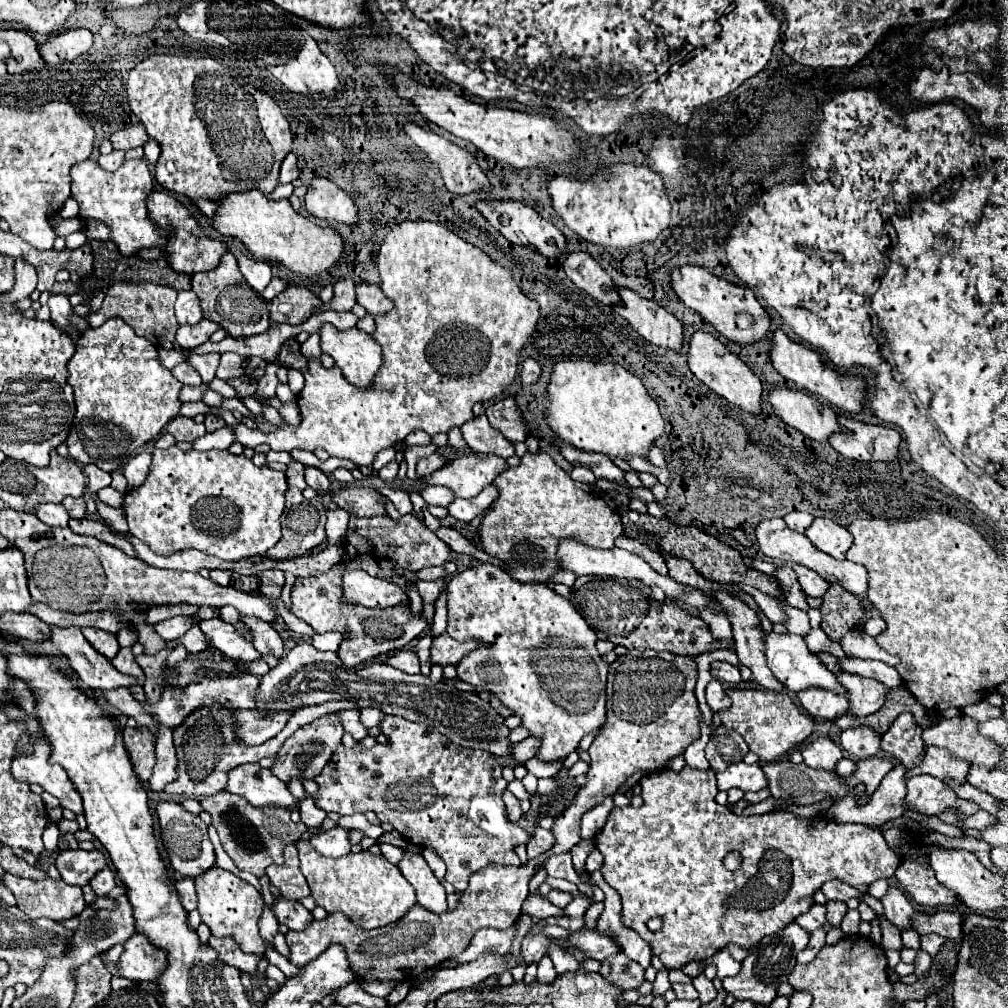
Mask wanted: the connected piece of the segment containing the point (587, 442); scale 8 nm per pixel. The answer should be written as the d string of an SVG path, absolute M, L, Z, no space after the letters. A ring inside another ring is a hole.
M561 360L553 366L547 384L549 404L543 418L567 444L605 456L645 456L655 438L663 434L663 418L657 402L647 394L643 382L613 362Z

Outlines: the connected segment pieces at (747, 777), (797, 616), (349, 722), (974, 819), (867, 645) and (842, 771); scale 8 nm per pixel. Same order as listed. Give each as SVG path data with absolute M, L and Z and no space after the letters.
M739 762L739 764L731 764L725 772L717 772L717 788L727 792L731 788L739 788L743 792L749 792L749 790L761 790L767 786L767 778L761 770L759 764L745 764L745 762Z
M779 598L779 602L783 604L783 608L785 608L785 612L787 612L787 618L789 618L789 620L785 622L787 630L793 632L793 634L799 634L799 636L807 634L807 632L811 630L811 626L809 626L809 618L807 618L807 612L805 612L805 610L799 610L799 608L791 608L789 604L785 604L783 598Z
M357 708L353 710L343 710L343 712L337 712L339 718L341 718L341 724L345 728L345 732L349 732L357 742L363 740L365 736L369 736L369 730L361 724L361 714Z
M983 810L963 820L963 828L975 828L975 830L985 830L987 826L993 826L993 824L997 824L997 820Z
M855 628L855 632L851 630L849 634L845 634L841 638L841 646L847 656L855 656L855 658L863 658L863 660L881 660L893 668L899 664L897 656L891 656L885 650L881 650L877 646L877 642L859 628Z
M842 758L836 766L834 772L841 777L847 777L856 770L856 763L848 758Z

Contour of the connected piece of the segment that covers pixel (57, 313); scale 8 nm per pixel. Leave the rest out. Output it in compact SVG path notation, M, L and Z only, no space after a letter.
M51 292L51 298L49 298L49 308L51 308L51 320L57 328L65 330L71 334L73 340L79 338L79 332L75 328L69 326L69 314L71 314L71 304L69 304L69 296L65 294L55 294Z

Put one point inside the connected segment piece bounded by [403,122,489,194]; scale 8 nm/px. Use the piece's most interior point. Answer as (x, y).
(461, 174)

